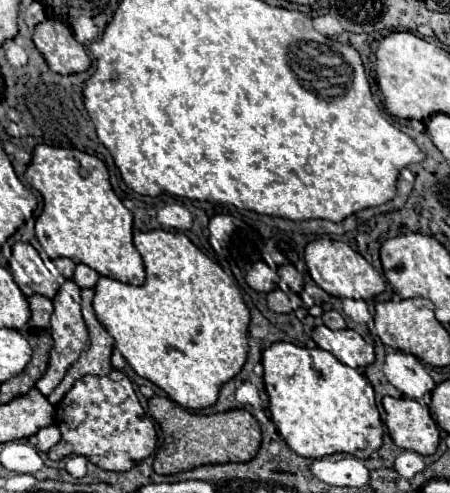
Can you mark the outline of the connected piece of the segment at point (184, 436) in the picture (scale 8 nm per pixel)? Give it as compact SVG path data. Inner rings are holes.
M154 396L148 400L150 416L160 424L164 442L174 444L174 454L166 454L164 450L156 454L154 472L156 474L178 474L184 470L192 470L208 464L226 464L226 462L250 462L260 450L260 426L256 418L240 408L230 412L220 412L212 416L198 416L172 402L170 398Z

